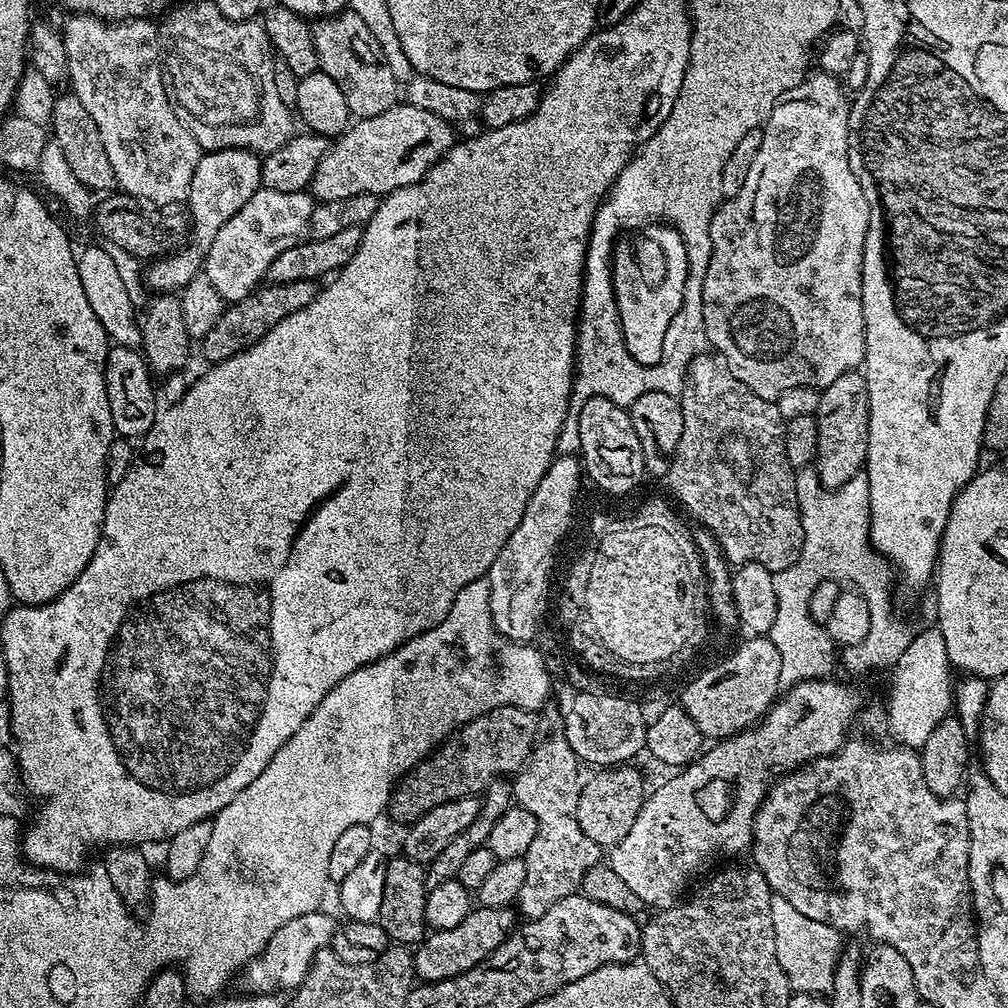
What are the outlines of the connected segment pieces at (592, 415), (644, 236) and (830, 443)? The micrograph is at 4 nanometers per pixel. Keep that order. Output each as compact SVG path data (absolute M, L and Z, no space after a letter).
M591 396L589 400L584 401L584 405L580 408L580 416L578 417L578 456L582 461L582 472L585 477L588 476L601 488L604 492L609 492L612 496L624 496L627 492L632 492L640 484L640 479L645 479L644 459L642 458L642 442L638 442L638 434L634 434L634 422L632 421L628 408L618 406L614 402L610 402L610 398L602 398L601 396Z
M618 226L612 236L608 248L608 281L612 291L613 307L616 310L616 325L613 330L620 333L621 347L625 355L638 365L657 365L662 360L662 330L668 328L682 304L688 301L688 278L684 278L684 270L688 270L688 242L676 236L670 230L650 230L648 226Z
M863 371L842 374L842 378L823 388L815 417L818 438L814 467L825 488L835 490L850 482L850 478L861 475L868 453L870 390Z

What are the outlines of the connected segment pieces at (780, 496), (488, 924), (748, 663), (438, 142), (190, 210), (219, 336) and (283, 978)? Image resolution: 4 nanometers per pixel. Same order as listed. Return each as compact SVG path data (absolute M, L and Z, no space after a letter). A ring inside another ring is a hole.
M701 354L697 356L688 365L684 389L681 390L678 397L682 406L682 438L678 442L676 453L672 455L672 462L668 466L666 483L672 487L673 494L680 499L681 506L694 519L698 520L696 522L699 522L711 532L713 538L720 544L720 548L724 552L724 557L729 565L739 566L741 564L749 564L750 562L758 562L758 566L766 566L766 570L770 570L775 574L796 564L796 561L800 559L800 551L804 541L804 531L800 521L800 507L798 506L798 494L796 493L796 472L786 458L786 446L784 445L784 425L786 422L782 418L782 414L778 414L776 401L758 398L758 394L754 394L754 390L742 386L742 382L738 382L738 378L734 378L734 374L730 374L728 363L724 361L723 356L719 354L708 355Z
M473 907L471 912L458 922L451 930L432 930L425 935L419 944L415 945L412 965L416 971L415 979L433 984L446 978L454 978L466 974L466 970L474 970L478 962L482 962L517 927L518 916L512 908L482 908Z
M767 636L744 640L713 668L697 671L692 688L688 688L686 697L678 699L678 704L694 718L694 726L706 738L736 736L753 727L776 703L782 688L781 674L782 658L778 658L778 646L772 640Z
M398 102L382 114L365 116L344 131L318 162L310 192L317 201L329 204L354 194L374 194L383 198L389 192L410 186L422 179L437 162L457 143L453 125L438 114L418 110L418 106Z
M227 148L217 152L204 152L198 166L194 166L194 178L186 201L186 211L190 221L188 239L177 250L153 260L146 268L146 284L156 294L176 294L190 282L190 278L201 275L206 254L214 246L218 230L254 198L262 186L260 182L261 157L247 148Z
M295 280L292 284L268 282L263 286L257 286L246 298L231 301L218 318L218 322L214 322L210 334L203 338L202 347L204 356L208 359L207 363L217 364L246 350L251 344L258 342L258 338L262 338L274 326L278 326L282 318L290 318L290 314L302 310L302 306L314 302L317 291L317 285L310 280Z
M317 910L310 914L302 914L298 918L290 918L279 930L266 942L266 946L256 957L242 969L244 984L249 993L272 994L276 988L288 988L294 990L304 981L308 973L308 967L314 962L318 950L329 947L332 942L332 935L338 927L338 920L335 920L325 910Z

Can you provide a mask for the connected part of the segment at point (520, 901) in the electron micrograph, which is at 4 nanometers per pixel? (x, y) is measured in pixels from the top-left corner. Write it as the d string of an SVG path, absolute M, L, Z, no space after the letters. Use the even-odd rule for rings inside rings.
M548 706L542 712L542 724L548 728L548 740L537 739L532 755L523 769L511 781L512 798L519 807L530 810L538 822L538 834L523 856L526 879L518 893L515 907L524 920L542 918L554 902L573 895L579 889L584 872L601 863L602 849L586 838L578 826L578 794L582 775L576 767L578 761L570 742L564 737L564 717L561 709Z

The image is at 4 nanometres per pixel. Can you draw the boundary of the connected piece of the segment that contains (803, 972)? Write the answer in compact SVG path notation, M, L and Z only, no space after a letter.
M773 895L770 902L770 914L774 918L774 946L778 954L778 962L788 975L788 983L796 992L814 992L828 994L832 991L834 970L840 961L842 951L841 933L829 924L814 922L814 918L806 918L786 902L786 898Z

